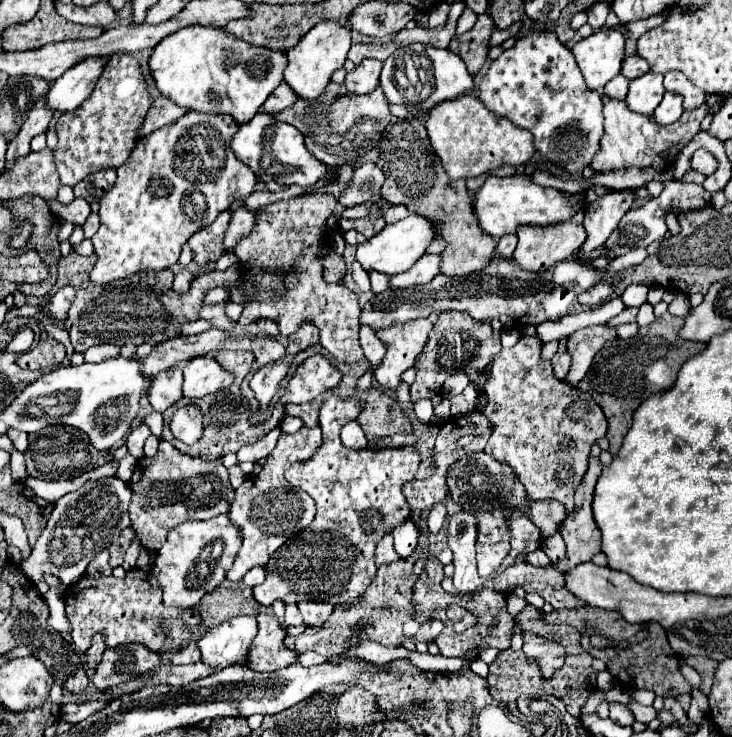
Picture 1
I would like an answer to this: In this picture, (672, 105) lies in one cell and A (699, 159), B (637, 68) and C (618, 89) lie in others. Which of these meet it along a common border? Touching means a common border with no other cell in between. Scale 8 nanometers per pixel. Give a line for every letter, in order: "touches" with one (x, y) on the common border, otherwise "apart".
A: apart
B: apart
C: apart

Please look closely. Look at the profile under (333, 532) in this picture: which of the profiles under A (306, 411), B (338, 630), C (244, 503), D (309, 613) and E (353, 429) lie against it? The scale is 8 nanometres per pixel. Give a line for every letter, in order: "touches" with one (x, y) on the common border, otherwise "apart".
A: touches (319, 412)
B: touches (362, 595)
C: touches (301, 489)
D: touches (316, 601)
E: touches (347, 446)

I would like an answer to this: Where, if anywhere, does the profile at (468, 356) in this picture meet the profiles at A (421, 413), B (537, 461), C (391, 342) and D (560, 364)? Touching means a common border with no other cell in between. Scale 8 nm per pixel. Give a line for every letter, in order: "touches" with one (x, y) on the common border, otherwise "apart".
A: touches (421, 399)
B: touches (489, 369)
C: touches (424, 345)
D: apart

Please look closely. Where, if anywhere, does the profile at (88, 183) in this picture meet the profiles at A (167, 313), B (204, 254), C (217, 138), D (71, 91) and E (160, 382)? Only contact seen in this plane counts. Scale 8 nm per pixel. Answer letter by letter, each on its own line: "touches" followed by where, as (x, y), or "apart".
A: apart
B: apart
C: touches (111, 186)
D: apart
E: apart

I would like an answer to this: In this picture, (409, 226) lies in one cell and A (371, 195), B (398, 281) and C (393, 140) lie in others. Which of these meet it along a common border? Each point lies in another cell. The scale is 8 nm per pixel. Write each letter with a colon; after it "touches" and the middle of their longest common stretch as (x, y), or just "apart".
A: apart
B: touches (410, 267)
C: touches (430, 218)

